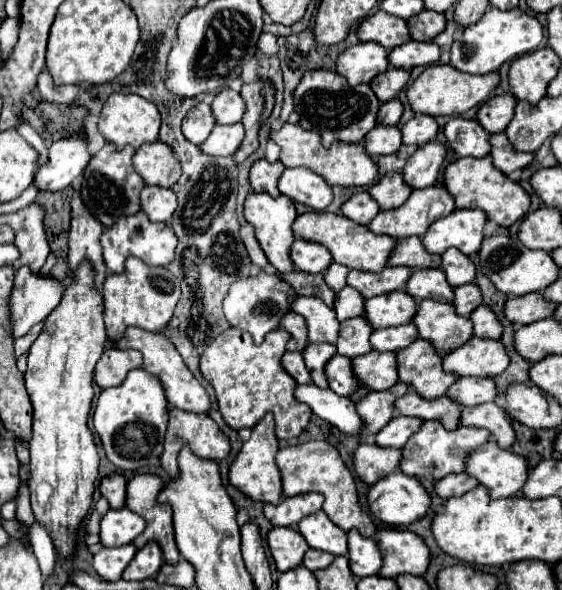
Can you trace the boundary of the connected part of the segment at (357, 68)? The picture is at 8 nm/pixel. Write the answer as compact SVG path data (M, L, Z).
M359 42L337 58L337 74L347 78L351 86L369 84L377 74L389 68L387 50L375 42Z

